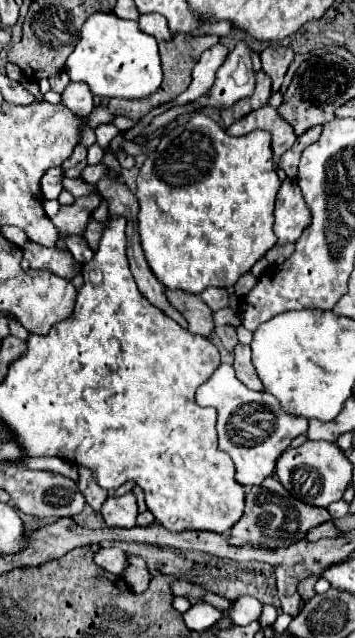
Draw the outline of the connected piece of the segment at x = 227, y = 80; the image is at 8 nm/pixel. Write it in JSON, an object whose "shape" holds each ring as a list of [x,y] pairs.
{"shape":[[[241,40],[217,70],[217,80],[209,90],[209,106],[231,106],[241,98],[249,98],[253,90],[255,72],[251,66],[251,48]]]}

